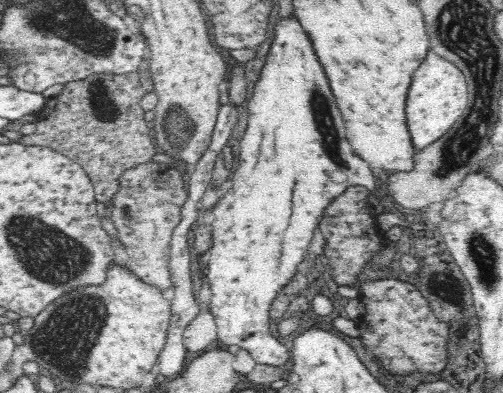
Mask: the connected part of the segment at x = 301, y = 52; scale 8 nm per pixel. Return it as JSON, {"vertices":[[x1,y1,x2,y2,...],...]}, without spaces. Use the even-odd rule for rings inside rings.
{"vertices":[[291,17,284,20,278,20,275,28,275,39,271,45,271,50,266,59,266,63,263,66,260,77,256,82,253,96,245,103,248,111,248,124,246,126,245,133,240,141,239,151,239,166,233,175,233,191,227,191,222,198,218,201,218,204,211,209,215,220,212,223,211,235,213,245,210,245,208,251,211,253,211,257,207,255,209,261,207,261,207,279,209,281,209,289,211,289,211,297,208,304,208,309,213,314,215,325,217,326,218,340,223,345,229,348,238,348,241,350,247,350,256,361,257,364,267,364,272,366,285,366,288,365,290,351,278,338,271,335,269,331,269,311,271,309,271,303,275,299,275,295,281,292,279,287,287,285,289,279,295,275,295,269,297,265,303,261,303,253,307,251,307,245,311,243,311,237,313,237,313,229,317,227,317,221,321,219,323,215,323,209,325,205,329,205,335,197,339,197,345,189,351,186,363,186,372,191,375,189,375,177,371,174,370,165,362,159,359,159,353,151,353,147,347,143,345,139,345,125,343,125,343,119,341,119,341,113,335,105,335,97,329,89,329,83,327,83,327,77,323,73,323,67,319,65,315,53,313,53,313,47,311,47,311,41,309,37,305,35,305,31,301,31,301,24,297,21,297,18],[331,175,345,175,343,179,337,179,337,177,331,177]]}

